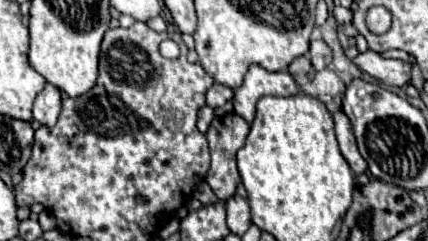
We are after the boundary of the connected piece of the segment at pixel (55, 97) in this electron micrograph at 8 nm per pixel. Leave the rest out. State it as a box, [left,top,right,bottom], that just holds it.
[34,84,62,126]

